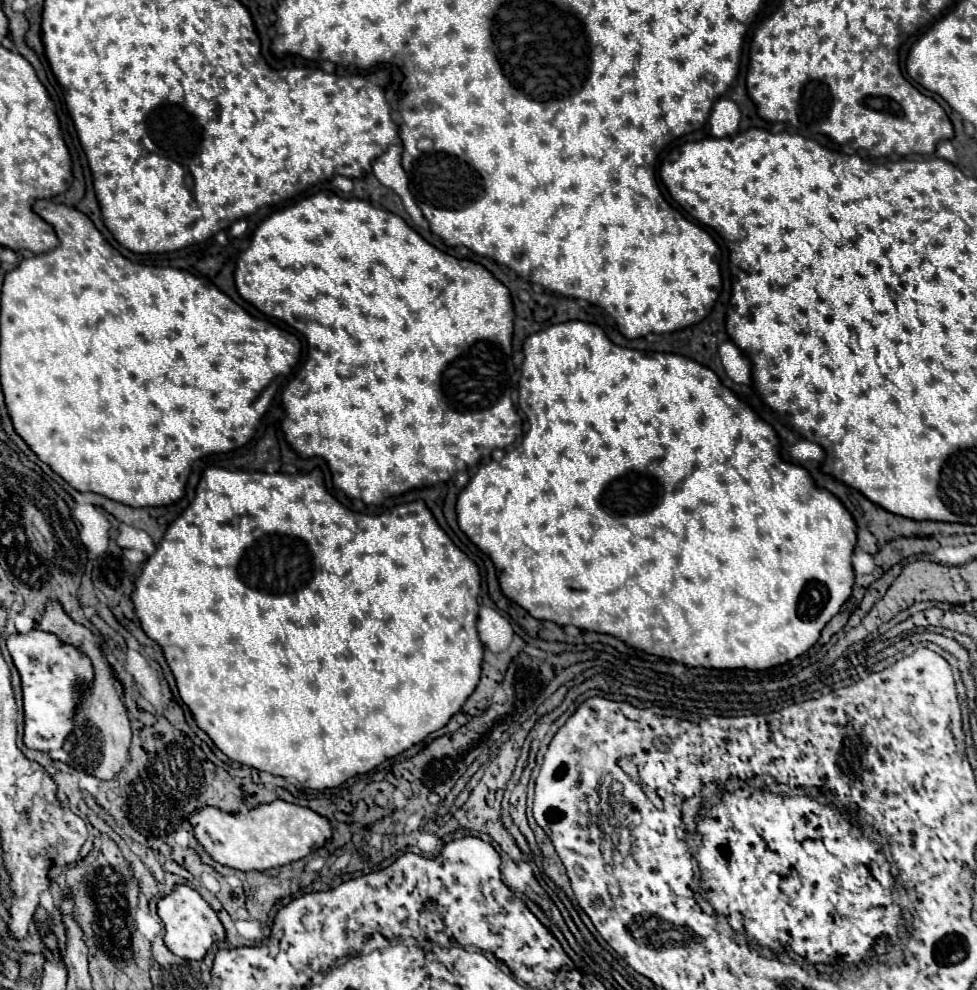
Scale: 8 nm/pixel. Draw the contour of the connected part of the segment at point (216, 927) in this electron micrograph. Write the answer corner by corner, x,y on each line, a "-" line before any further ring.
177,885
167,897
163,897
157,903
157,913
161,921
165,923
165,931
167,931
165,945
177,957
183,957
189,961
201,961
215,943
225,941
225,929
217,913
209,907
209,903
195,889
187,885

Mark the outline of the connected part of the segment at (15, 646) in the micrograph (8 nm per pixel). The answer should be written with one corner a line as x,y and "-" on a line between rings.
33,629
25,635
11,635
7,647
23,683
25,745
39,751
59,749
75,727
73,715
81,693
93,681
91,659
81,649
63,643
57,635
41,629

